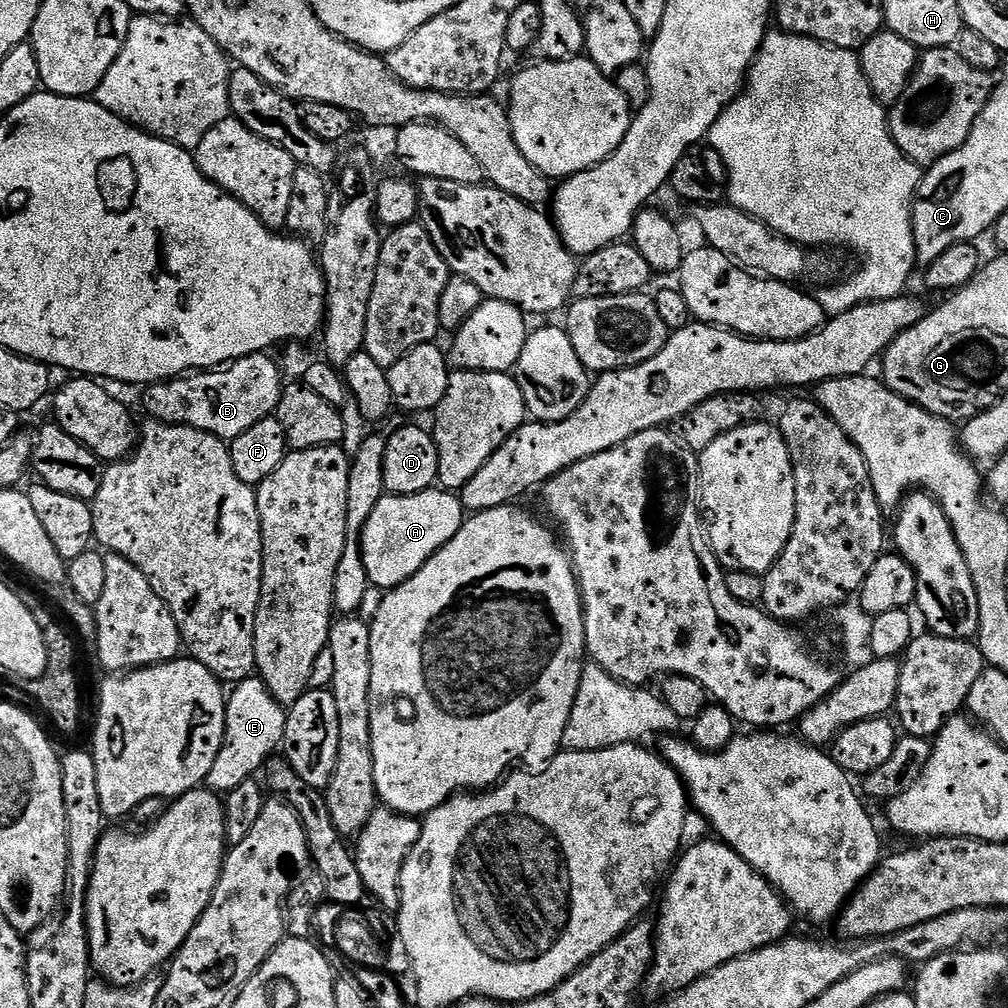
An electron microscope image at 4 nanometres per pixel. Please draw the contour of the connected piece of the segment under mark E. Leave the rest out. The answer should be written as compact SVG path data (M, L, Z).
M258 676L248 677L235 685L225 704L227 720L224 727L224 743L206 781L213 791L224 794L251 779L259 768L261 771L269 758L281 747L287 716L285 707L273 698L268 687Z

